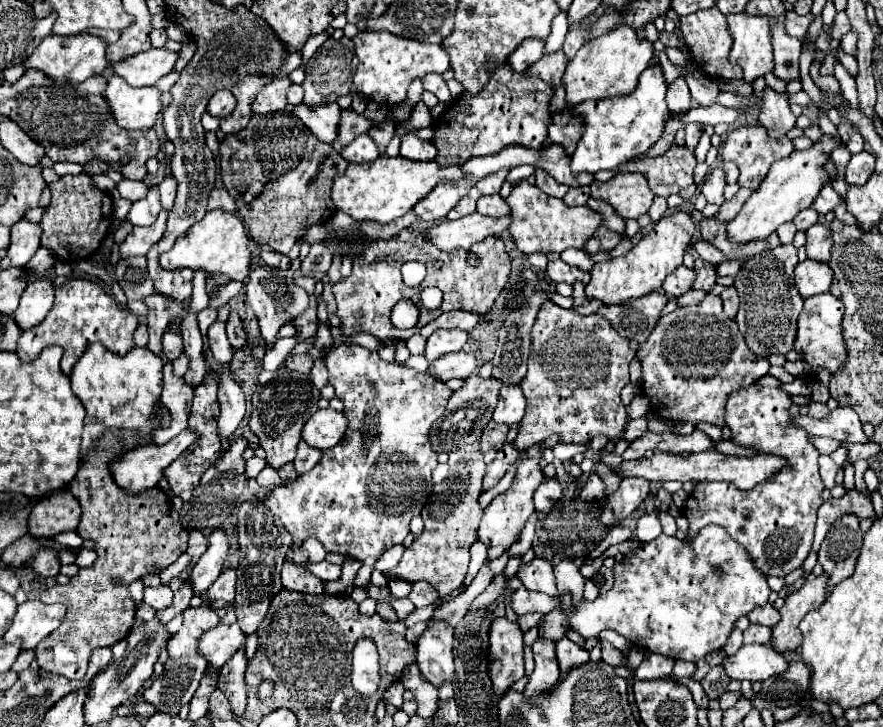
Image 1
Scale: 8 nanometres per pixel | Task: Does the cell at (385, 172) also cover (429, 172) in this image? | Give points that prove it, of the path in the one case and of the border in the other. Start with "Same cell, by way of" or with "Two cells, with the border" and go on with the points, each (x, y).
Same cell, by way of (407, 177)

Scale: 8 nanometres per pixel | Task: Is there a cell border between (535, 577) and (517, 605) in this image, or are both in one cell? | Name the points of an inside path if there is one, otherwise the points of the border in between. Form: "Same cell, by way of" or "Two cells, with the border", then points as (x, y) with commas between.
Two cells, with the border (523, 586), (525, 586), (525, 589), (528, 589), (529, 591), (546, 593), (551, 597), (556, 597), (558, 594)

